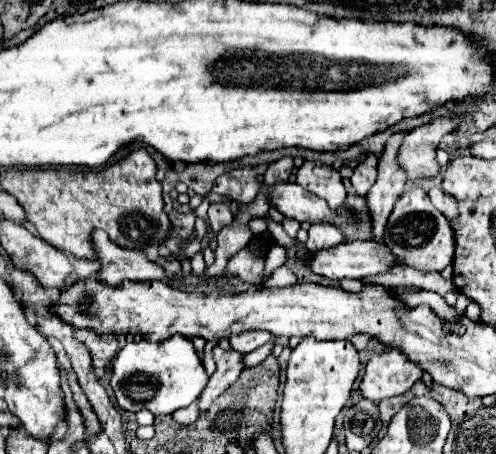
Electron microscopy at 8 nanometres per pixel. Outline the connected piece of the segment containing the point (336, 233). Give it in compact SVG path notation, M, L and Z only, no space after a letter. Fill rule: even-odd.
M312 224L308 234L310 234L308 242L306 242L308 252L316 252L316 250L322 250L322 248L332 248L332 246L344 242L342 230L334 224Z

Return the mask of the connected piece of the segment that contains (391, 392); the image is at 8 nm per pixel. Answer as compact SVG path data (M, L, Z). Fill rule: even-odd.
M386 350L374 354L366 366L366 374L360 382L360 392L372 402L380 402L408 392L418 380L422 370L410 362L400 350Z

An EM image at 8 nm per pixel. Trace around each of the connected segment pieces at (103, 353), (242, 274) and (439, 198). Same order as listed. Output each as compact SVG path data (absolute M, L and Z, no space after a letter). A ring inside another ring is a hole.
M74 330L74 338L78 338L78 342L86 344L90 356L92 356L92 368L94 374L98 378L104 376L106 366L114 360L120 344L112 334L96 334L92 330Z
M248 248L234 254L232 260L228 262L228 272L236 274L244 282L252 282L252 284L260 284L262 270L264 270L264 258L258 260L258 256L254 256Z
M432 188L430 192L428 192L428 196L430 196L430 200L432 200L432 204L448 218L448 220L454 220L456 218L456 200L452 198L452 196L446 196L440 188Z

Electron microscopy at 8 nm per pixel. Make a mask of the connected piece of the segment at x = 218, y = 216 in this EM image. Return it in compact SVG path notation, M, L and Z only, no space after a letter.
M224 202L210 204L210 208L208 208L208 222L210 222L215 235L218 234L218 230L222 226L228 226L232 220L234 220L234 216L232 216L228 204L224 204Z

